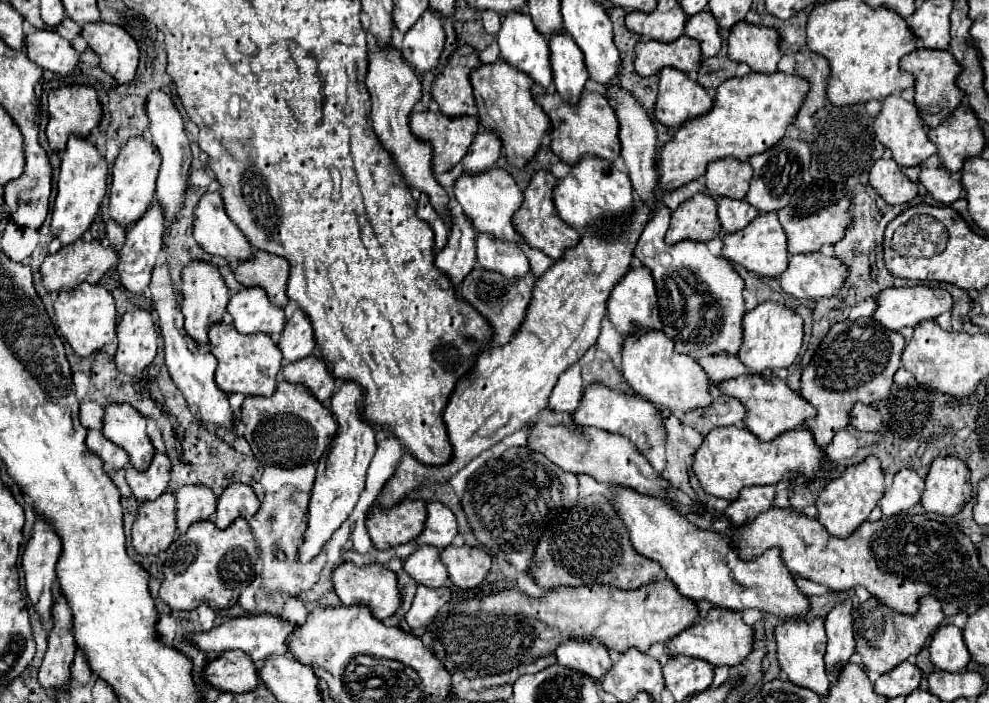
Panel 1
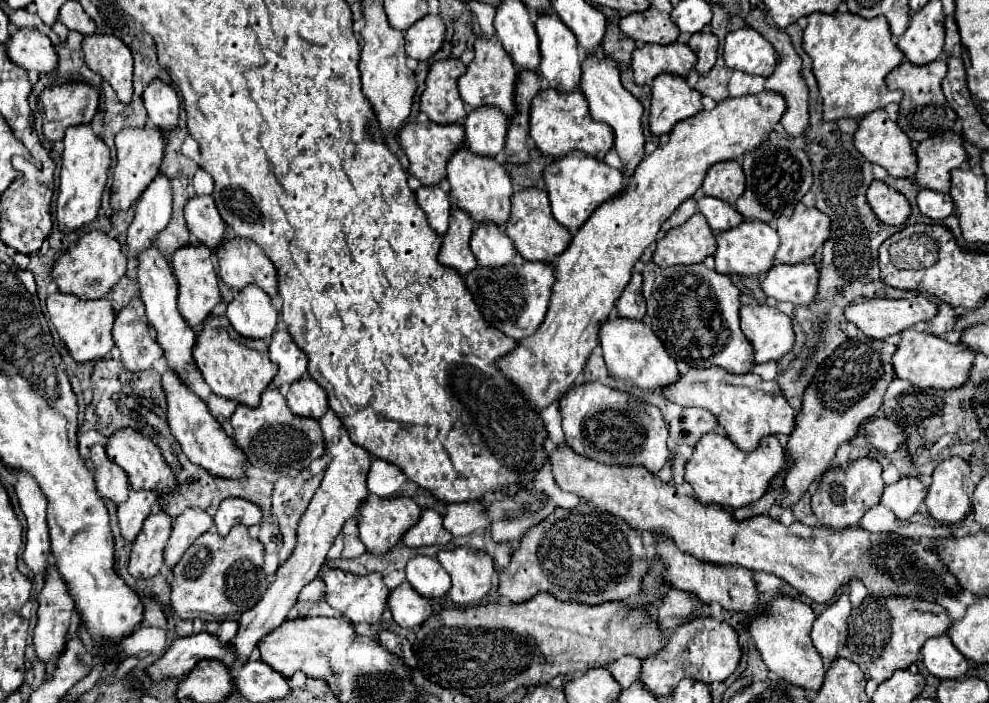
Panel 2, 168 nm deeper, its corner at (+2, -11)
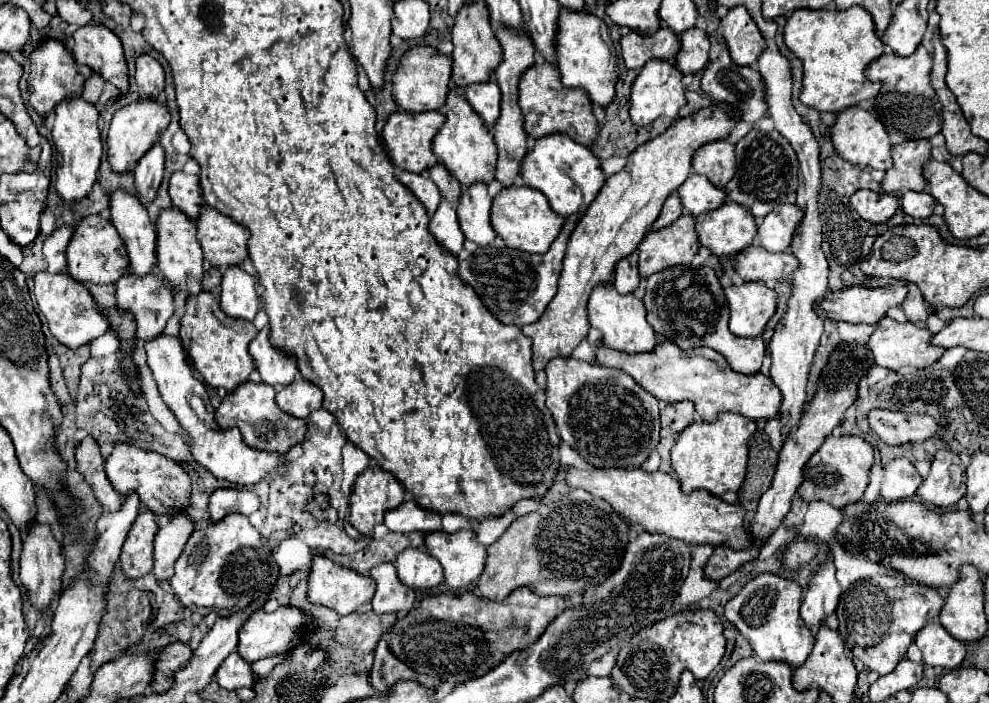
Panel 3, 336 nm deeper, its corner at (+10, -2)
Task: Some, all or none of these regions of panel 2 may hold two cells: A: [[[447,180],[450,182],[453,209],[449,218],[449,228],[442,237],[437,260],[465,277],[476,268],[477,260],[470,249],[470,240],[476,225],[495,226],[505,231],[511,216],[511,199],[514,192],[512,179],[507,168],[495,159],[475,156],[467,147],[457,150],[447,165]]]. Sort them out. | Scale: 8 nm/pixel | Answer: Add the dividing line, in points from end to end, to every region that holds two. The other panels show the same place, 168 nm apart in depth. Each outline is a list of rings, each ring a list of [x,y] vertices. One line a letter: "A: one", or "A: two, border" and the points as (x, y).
A: two, border (453, 207), (458, 207), (476, 224)

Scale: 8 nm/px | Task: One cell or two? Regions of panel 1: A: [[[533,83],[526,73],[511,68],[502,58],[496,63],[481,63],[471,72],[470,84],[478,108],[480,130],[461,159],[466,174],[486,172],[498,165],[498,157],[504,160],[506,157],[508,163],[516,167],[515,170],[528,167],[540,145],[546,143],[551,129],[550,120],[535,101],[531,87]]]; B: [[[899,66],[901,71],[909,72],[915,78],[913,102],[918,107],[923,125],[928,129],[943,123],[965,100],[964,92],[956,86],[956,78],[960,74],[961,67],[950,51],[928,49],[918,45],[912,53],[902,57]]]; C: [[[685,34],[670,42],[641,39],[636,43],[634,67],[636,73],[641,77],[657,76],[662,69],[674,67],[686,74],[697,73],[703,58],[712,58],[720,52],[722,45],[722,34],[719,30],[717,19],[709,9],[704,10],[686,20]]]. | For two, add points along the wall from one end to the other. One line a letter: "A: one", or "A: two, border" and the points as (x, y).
A: two, border (480, 129), (489, 129), (499, 138), (502, 142), (500, 151), (502, 156)
B: one
C: two, border (685, 33), (698, 43), (704, 56)

